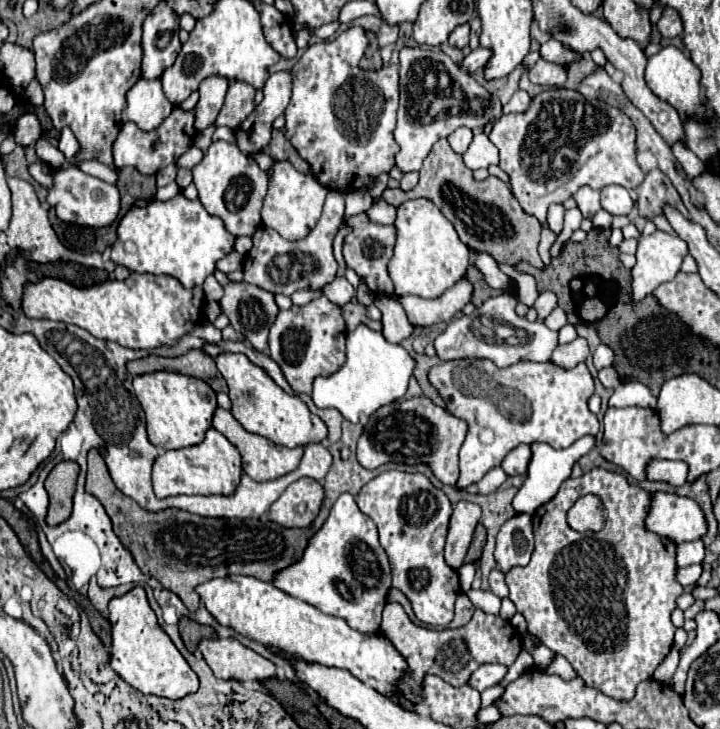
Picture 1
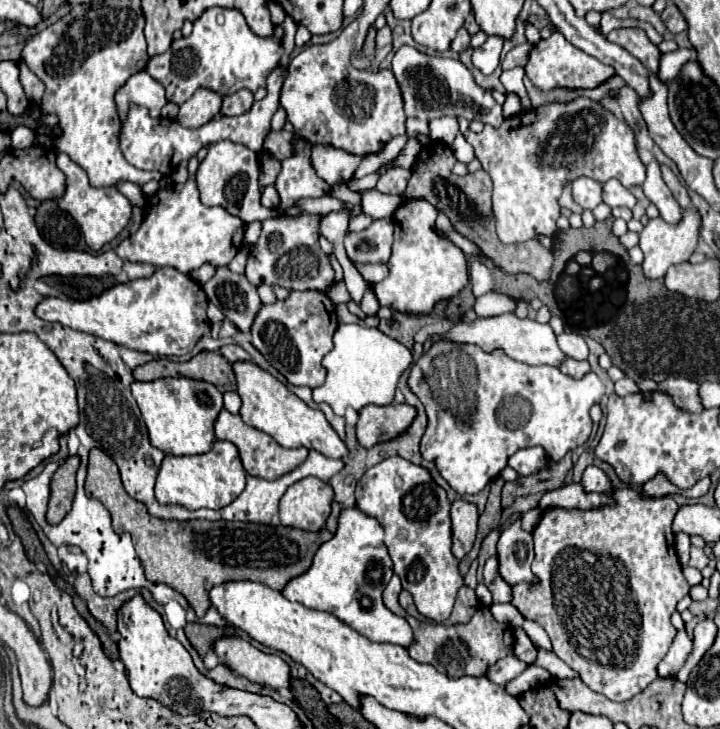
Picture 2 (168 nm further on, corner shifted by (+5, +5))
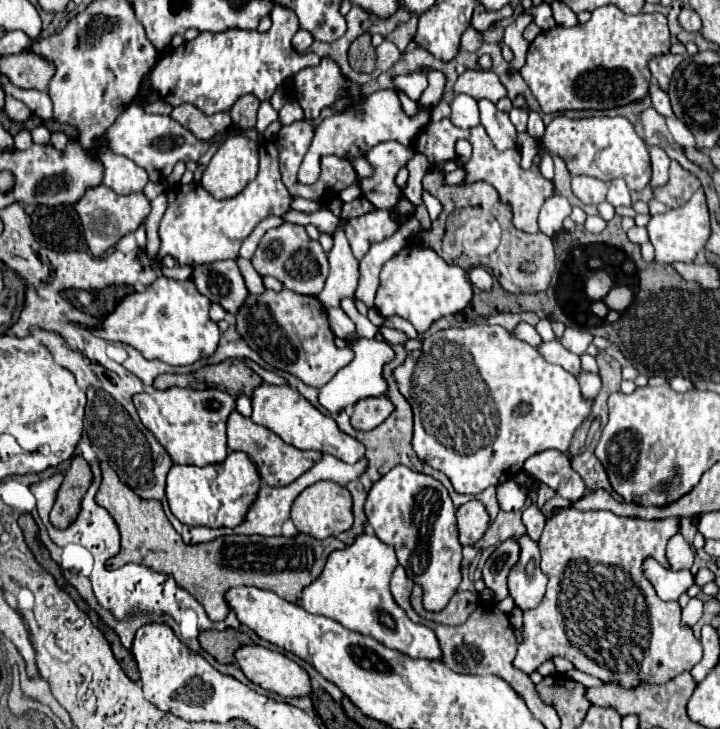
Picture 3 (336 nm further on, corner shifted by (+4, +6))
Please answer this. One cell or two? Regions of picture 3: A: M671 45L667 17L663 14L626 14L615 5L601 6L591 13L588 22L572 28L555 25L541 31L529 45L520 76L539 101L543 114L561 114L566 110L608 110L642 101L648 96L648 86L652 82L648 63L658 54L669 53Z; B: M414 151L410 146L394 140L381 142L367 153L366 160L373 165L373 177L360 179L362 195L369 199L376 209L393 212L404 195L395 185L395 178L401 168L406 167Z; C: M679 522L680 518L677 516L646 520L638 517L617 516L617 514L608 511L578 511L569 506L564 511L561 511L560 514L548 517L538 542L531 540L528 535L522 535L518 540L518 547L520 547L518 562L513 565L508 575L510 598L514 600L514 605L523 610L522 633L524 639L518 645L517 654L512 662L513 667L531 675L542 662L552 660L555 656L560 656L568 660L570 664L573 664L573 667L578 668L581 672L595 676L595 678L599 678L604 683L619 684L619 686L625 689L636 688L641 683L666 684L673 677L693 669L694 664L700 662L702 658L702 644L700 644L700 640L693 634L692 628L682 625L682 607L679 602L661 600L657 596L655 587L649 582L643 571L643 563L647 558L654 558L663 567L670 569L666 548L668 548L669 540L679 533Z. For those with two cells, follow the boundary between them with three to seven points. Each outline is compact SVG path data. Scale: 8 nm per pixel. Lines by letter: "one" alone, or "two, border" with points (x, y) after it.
A: one
B: one
C: two, border (538, 542), (539, 567), (547, 577), (544, 596), (535, 607), (526, 608), (523, 611)

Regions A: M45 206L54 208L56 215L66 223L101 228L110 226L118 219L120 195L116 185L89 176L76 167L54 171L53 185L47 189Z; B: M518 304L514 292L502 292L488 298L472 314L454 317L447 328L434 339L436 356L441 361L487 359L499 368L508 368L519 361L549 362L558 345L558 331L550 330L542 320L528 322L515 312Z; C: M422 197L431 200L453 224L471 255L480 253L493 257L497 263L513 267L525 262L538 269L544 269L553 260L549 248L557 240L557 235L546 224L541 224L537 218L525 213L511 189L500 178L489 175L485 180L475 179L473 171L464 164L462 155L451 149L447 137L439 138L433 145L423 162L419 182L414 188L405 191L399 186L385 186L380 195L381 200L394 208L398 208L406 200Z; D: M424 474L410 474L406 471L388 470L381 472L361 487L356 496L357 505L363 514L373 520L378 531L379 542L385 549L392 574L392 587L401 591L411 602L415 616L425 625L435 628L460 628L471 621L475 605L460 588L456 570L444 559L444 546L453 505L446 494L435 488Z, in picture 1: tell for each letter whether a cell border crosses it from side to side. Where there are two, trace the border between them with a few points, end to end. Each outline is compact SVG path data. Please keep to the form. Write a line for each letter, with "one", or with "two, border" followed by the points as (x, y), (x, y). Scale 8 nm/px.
A: one
B: one
C: two, border (542, 224), (536, 251), (545, 266)
D: two, border (460, 590), (453, 604), (451, 621)

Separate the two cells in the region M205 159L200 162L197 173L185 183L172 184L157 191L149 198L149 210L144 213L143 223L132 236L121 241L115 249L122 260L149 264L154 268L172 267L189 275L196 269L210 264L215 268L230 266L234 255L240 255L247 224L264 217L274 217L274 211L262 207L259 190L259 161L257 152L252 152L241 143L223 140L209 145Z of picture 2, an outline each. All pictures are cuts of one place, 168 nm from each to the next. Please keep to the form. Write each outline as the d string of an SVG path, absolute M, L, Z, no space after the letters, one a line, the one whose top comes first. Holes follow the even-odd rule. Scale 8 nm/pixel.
M223 140L209 145L205 159L200 162L194 178L199 190L199 198L209 207L224 207L232 216L240 217L246 224L264 217L274 217L274 211L262 207L259 190L259 161L257 152L252 152L241 143Z
M194 177L158 190L148 200L149 210L144 213L140 228L115 249L122 260L150 263L154 268L168 266L189 275L204 264L215 268L230 266L234 255L236 259L240 255L247 224L224 207L204 205Z

